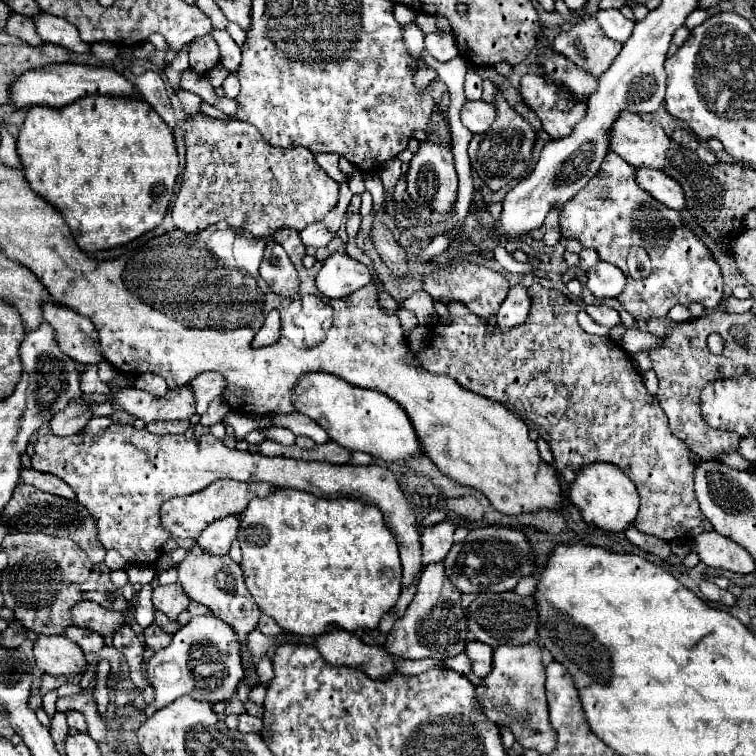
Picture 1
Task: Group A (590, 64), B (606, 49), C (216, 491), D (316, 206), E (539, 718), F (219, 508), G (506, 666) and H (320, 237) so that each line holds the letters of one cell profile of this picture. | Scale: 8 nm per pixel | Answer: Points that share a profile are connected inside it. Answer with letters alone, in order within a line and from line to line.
A B
C F
D
E G
H

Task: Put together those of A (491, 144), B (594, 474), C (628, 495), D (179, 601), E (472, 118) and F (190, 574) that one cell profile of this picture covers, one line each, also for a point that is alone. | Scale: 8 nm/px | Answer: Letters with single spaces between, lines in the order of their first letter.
A
B C
D
E
F

